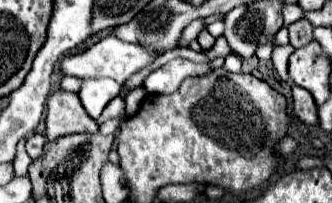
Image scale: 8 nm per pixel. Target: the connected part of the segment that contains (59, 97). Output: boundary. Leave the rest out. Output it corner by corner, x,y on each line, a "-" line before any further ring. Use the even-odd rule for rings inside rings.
56,90
48,96
46,102
46,136
56,140
58,136
74,132
98,132
98,124
86,116
86,110
80,104
76,92

